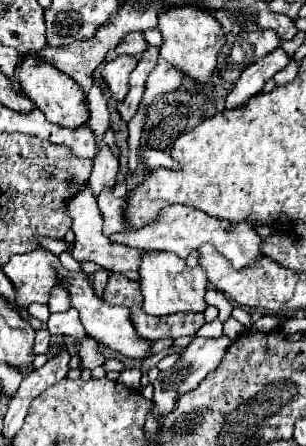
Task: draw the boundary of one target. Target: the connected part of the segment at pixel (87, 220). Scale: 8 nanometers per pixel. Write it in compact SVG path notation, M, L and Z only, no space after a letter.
M90 185L80 195L76 195L76 199L72 203L68 203L68 217L72 219L72 231L76 235L76 243L74 243L74 251L72 251L72 257L76 261L92 261L92 263L100 265L102 269L108 269L112 273L122 273L130 281L140 281L138 269L140 269L140 261L142 261L142 255L140 255L142 251L108 243L108 237L104 237L104 233L102 233L102 215L100 215L94 195L90 193Z

